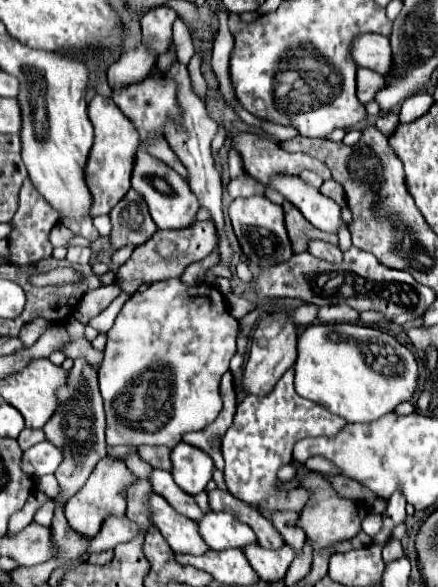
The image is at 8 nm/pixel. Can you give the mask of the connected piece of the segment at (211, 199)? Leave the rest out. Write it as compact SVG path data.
M174 62L168 70L168 76L174 76L174 80L178 80L178 88L180 88L180 104L184 110L184 118L182 118L182 132L170 132L170 148L178 154L178 158L182 160L182 164L188 168L188 180L190 180L190 188L196 194L198 202L202 208L206 208L210 212L210 220L216 226L216 234L218 234L218 244L216 244L216 252L220 254L220 266L230 266L232 260L232 246L226 238L226 230L224 230L224 212L222 212L222 182L220 176L214 168L214 160L210 156L210 142L218 130L218 124L208 116L204 102L192 92L190 86L190 76L186 66L182 66L180 62Z

